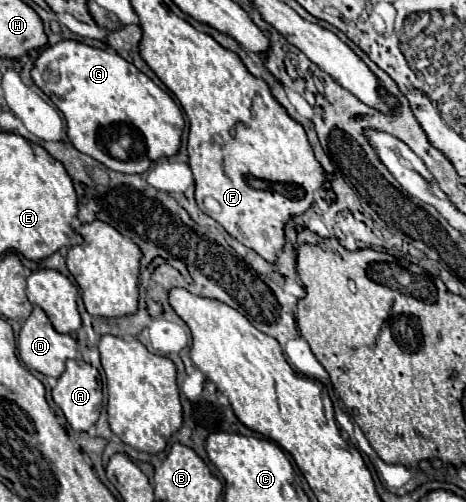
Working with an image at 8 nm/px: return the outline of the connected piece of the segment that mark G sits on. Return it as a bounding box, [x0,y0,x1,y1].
[32,40,184,174]

